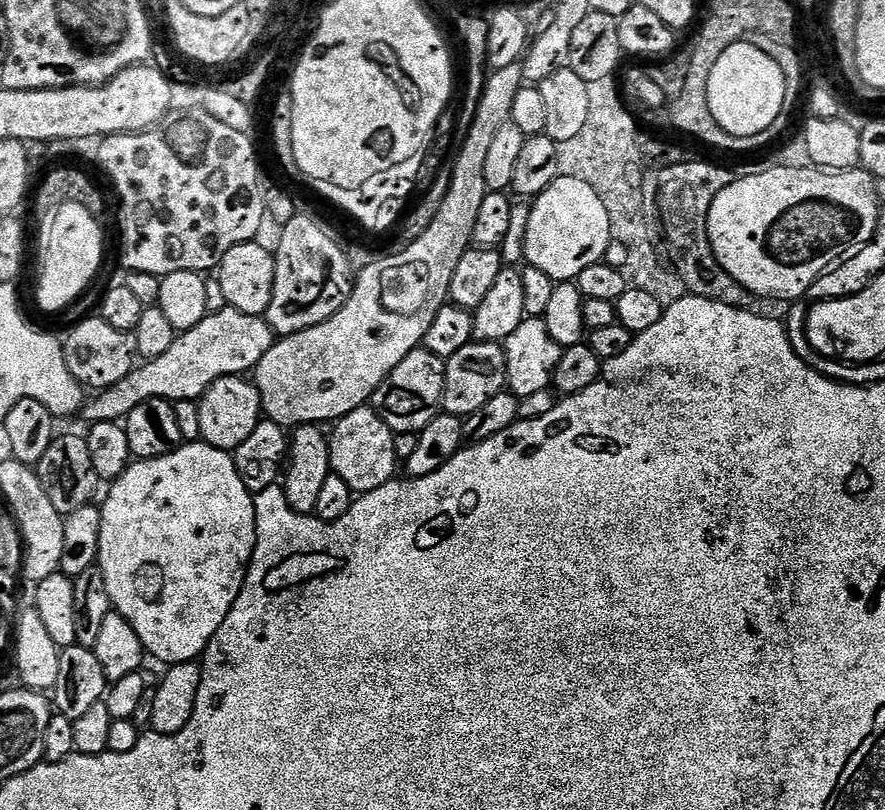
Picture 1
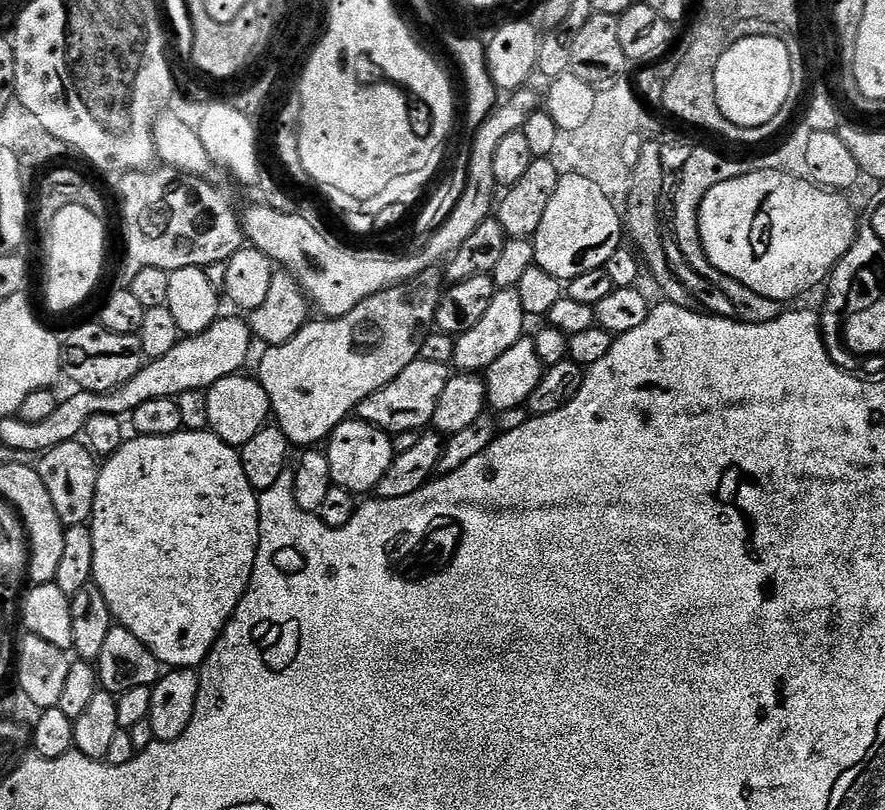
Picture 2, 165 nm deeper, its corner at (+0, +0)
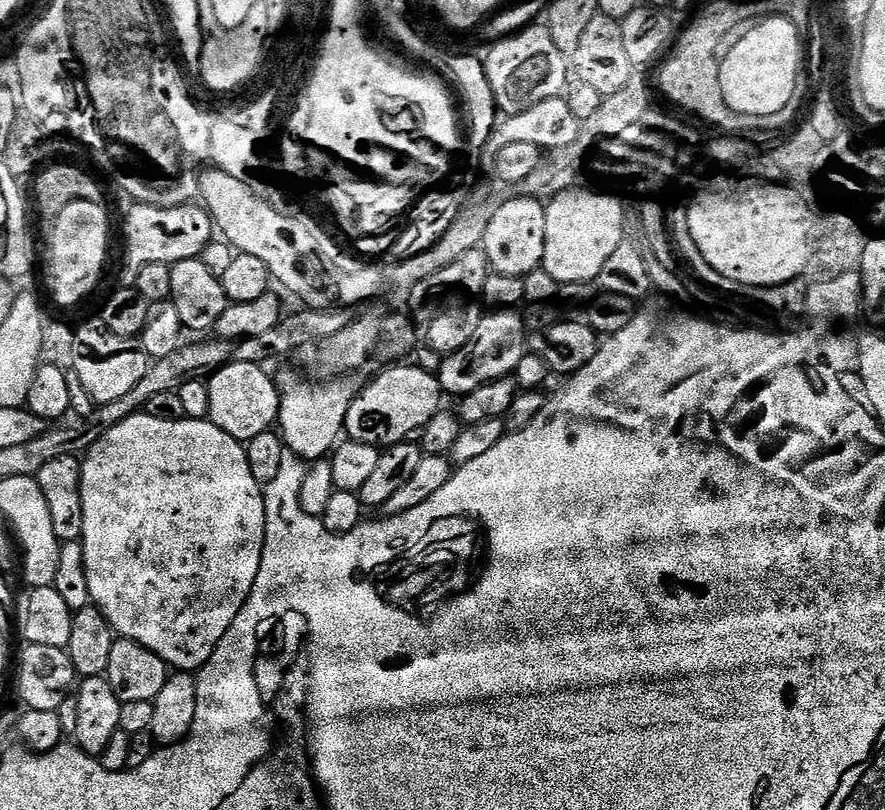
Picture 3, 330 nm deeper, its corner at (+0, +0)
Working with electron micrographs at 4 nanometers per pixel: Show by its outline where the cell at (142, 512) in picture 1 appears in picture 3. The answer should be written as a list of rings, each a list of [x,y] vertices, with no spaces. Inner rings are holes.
[[[137,414],[118,422],[94,446],[83,453],[82,463],[82,514],[84,515],[84,561],[86,578],[90,582],[92,604],[108,619],[117,637],[133,640],[146,650],[154,650],[158,658],[167,662],[169,669],[189,674],[195,673],[214,654],[218,642],[230,630],[234,618],[242,610],[254,578],[258,578],[258,566],[262,566],[262,550],[266,538],[266,510],[262,485],[250,474],[247,447],[241,441],[230,438],[226,430],[214,426],[211,420],[183,419],[178,422],[162,422],[162,418],[150,418]]]

